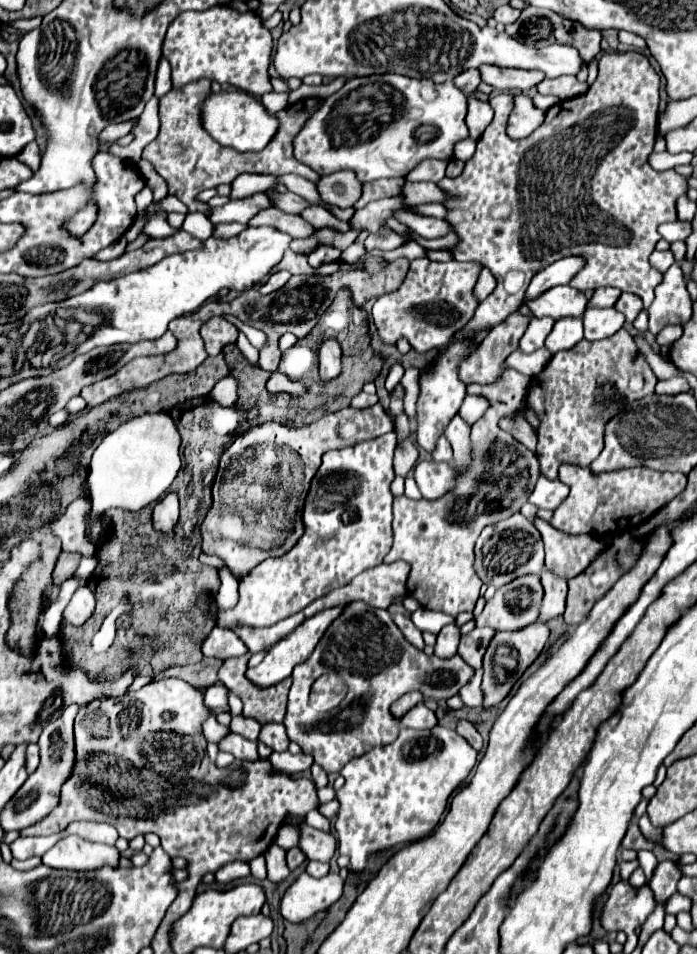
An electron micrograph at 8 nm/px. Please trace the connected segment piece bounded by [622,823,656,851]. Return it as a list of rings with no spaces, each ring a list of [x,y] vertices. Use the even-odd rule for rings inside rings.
[[[632,823],[632,825],[628,827],[628,831],[626,831],[626,837],[622,839],[622,847],[628,847],[628,849],[636,849],[636,851],[640,851],[640,849],[654,849],[656,843],[650,841],[650,839],[646,839],[646,837],[642,835],[638,823]]]

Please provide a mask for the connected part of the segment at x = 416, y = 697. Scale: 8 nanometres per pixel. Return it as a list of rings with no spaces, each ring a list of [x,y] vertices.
[[[410,691],[410,693],[406,693],[406,695],[402,695],[396,703],[394,703],[394,707],[392,707],[392,711],[394,711],[394,715],[398,715],[398,717],[402,717],[406,711],[410,711],[416,703],[420,703],[424,699],[424,695],[420,693],[420,691]]]

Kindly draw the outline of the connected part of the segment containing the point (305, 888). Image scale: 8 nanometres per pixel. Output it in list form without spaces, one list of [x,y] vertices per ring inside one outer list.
[[[302,873],[282,897],[282,917],[292,923],[300,923],[318,911],[326,911],[342,895],[344,879],[338,873],[326,877],[312,877]]]

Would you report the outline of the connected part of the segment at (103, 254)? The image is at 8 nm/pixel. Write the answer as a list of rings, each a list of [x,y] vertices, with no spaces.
[[[122,237],[120,241],[116,241],[116,243],[112,243],[112,245],[108,245],[106,249],[102,249],[96,257],[98,259],[116,259],[116,257],[120,257],[122,253],[126,253],[126,245],[128,245],[128,241],[126,241],[126,237]]]

